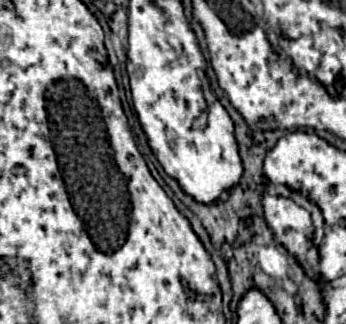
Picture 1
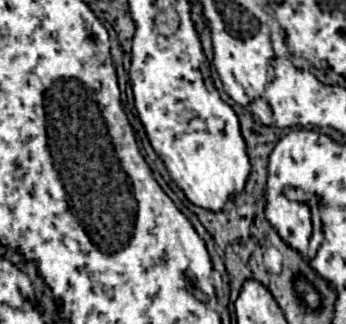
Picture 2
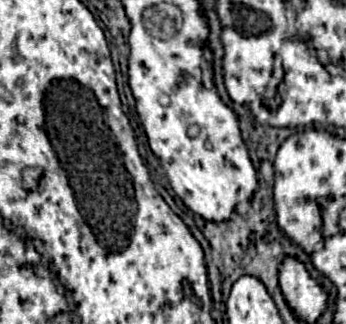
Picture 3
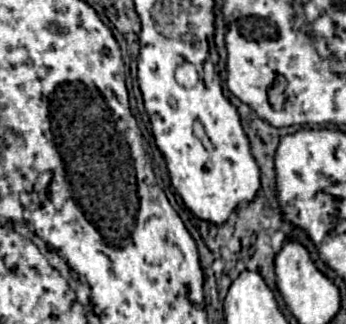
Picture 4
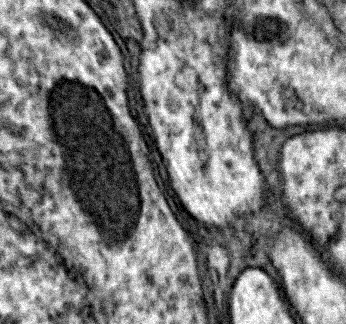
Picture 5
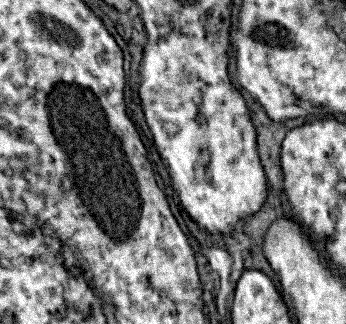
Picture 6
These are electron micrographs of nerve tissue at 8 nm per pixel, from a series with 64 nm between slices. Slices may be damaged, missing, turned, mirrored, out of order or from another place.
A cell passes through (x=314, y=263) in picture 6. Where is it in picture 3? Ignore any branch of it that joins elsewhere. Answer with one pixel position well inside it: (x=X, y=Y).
(x=308, y=300)

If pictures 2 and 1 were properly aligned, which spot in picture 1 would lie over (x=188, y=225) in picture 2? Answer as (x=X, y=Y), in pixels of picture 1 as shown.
(x=184, y=225)

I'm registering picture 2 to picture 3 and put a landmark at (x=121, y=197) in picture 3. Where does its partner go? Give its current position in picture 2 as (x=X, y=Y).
(x=123, y=196)

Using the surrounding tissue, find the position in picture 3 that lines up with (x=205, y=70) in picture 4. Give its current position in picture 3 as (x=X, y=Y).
(x=204, y=70)

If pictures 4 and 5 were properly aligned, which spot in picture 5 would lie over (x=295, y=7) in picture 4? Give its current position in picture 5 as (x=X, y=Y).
(x=295, y=2)

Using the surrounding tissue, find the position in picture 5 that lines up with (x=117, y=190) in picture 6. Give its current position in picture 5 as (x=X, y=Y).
(x=117, y=188)

